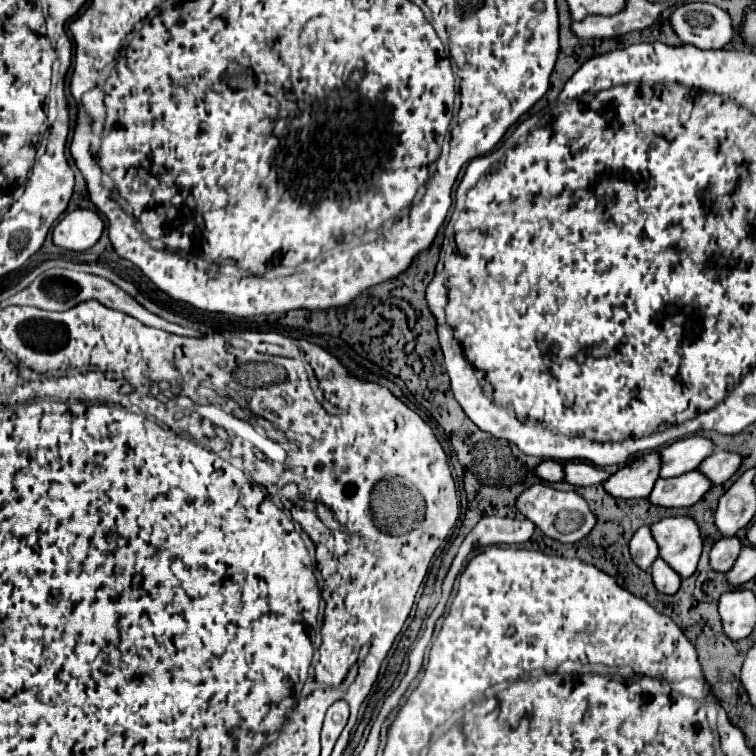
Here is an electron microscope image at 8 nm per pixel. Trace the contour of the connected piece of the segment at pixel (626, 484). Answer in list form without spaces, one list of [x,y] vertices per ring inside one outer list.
[[[657,452],[641,454],[615,472],[603,486],[615,498],[647,498],[659,478],[659,468],[661,456]]]

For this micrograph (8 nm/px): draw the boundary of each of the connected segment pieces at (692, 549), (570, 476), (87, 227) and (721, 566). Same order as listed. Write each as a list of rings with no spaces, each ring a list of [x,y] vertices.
[[[673,516],[655,522],[651,532],[659,544],[659,556],[675,568],[681,578],[689,578],[697,570],[703,552],[699,524],[691,516]]]
[[[569,462],[565,464],[567,468],[567,476],[565,482],[569,484],[577,484],[577,486],[595,486],[595,484],[603,484],[611,474],[605,472],[599,466],[587,464],[587,462]]]
[[[73,210],[53,230],[53,242],[59,248],[83,252],[91,248],[103,234],[103,220],[93,210]]]
[[[737,536],[731,538],[721,538],[719,542],[715,542],[715,546],[711,548],[711,568],[717,572],[729,572],[741,552],[743,544]]]

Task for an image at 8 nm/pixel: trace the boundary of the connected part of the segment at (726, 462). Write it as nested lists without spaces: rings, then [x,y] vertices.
[[[715,452],[703,464],[699,470],[713,482],[713,484],[725,484],[741,466],[741,456],[735,452]]]

